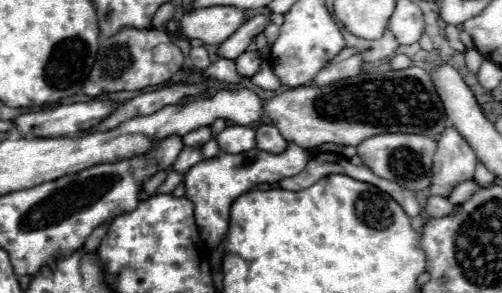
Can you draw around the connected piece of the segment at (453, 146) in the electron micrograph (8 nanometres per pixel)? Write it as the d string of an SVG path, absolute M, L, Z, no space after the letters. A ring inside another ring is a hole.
M448 127L438 139L438 151L432 167L432 195L448 197L452 187L474 177L478 159L468 141L454 129Z

